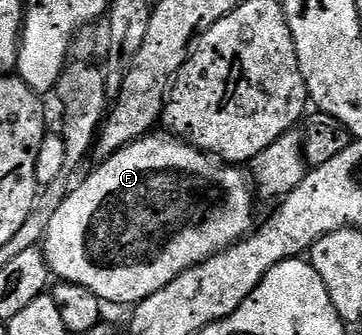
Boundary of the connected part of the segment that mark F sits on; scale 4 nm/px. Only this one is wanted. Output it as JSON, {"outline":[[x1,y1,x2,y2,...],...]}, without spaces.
{"outline":[[157,133,124,146,97,164,101,166,95,167,86,178,84,175,71,196,59,204,59,212,55,212,45,233,45,263,52,277,91,288,105,304,114,302,117,306,132,307,171,284,187,268,223,252,255,229,255,186,240,165,226,164,176,136]]}

